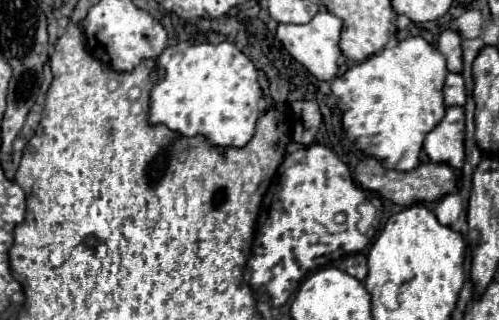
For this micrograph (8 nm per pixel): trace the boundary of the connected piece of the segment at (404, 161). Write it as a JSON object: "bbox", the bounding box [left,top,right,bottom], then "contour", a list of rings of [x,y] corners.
{"bbox":[331,37,447,171],"contour":[[[409,37],[393,49],[353,65],[331,83],[343,113],[345,135],[367,157],[377,157],[387,169],[409,171],[421,163],[421,147],[427,133],[443,119],[443,85],[447,77],[445,57],[423,37]]]}

